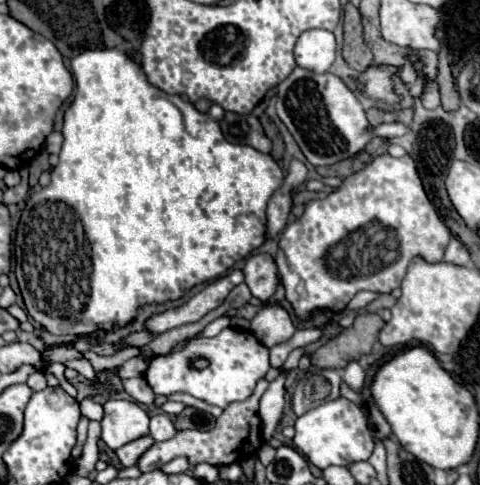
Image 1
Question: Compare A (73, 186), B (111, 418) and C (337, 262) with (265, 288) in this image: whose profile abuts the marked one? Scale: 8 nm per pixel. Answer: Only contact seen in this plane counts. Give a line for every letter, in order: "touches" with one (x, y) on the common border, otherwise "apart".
A: touches (247, 257)
B: apart
C: touches (278, 270)

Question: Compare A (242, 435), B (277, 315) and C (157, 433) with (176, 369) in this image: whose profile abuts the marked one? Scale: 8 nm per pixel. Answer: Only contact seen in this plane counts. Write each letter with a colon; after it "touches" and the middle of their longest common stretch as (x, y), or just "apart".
A: touches (247, 397)
B: touches (258, 339)
C: apart

